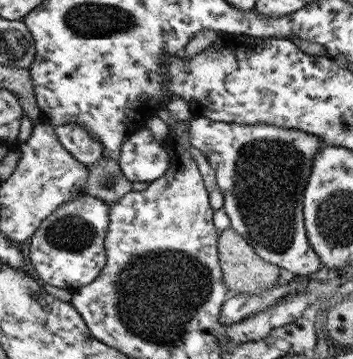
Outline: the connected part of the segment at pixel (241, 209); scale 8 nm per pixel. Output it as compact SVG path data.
M192 116L189 126L191 147L204 152L213 170L217 170L216 178L221 178L221 190L229 194L229 198L224 198L224 212L229 216L230 227L268 263L276 264L301 276L317 272L322 262L309 245L302 206L303 192L311 175L315 155L325 146L322 138L304 130L286 129L267 123L242 125L217 122L204 116Z

